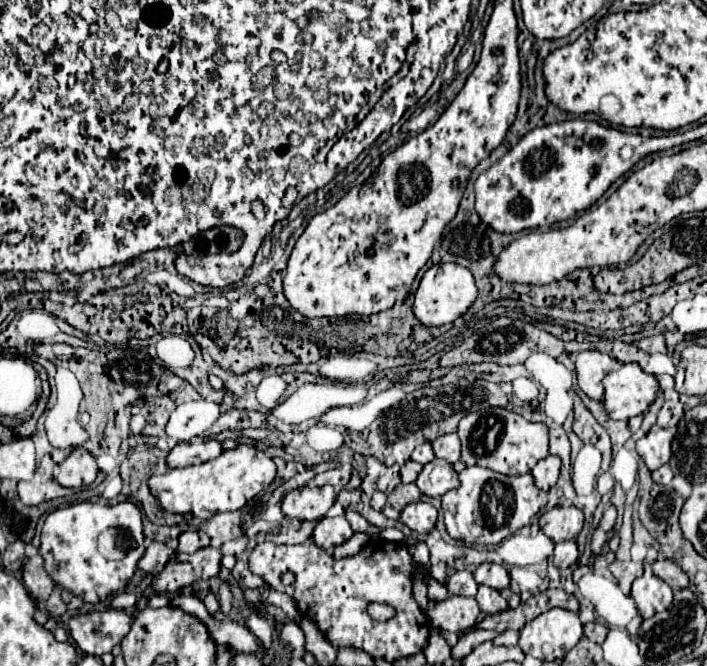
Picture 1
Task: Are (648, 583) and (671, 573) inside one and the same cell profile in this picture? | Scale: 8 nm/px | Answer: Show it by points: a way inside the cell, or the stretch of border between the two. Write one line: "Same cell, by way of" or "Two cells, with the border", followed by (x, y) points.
Two cells, with the border (648, 567), (655, 576), (667, 582), (674, 590)

